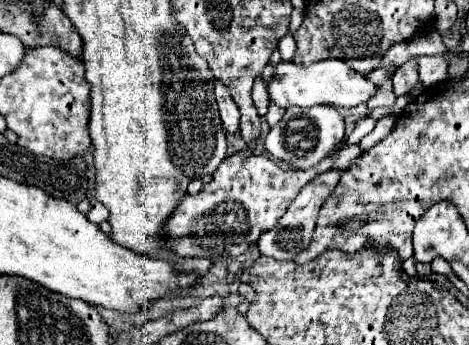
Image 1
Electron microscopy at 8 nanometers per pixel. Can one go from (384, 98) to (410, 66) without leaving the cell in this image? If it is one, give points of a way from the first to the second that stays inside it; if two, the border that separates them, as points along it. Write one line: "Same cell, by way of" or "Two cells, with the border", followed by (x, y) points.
Two cells, with the border (392, 78), (393, 92), (397, 96)

